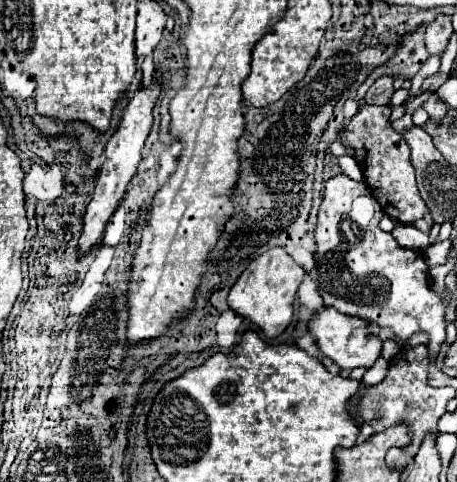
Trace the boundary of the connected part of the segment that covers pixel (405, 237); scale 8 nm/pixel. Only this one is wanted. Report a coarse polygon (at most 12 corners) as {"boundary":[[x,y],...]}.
{"boundary":[[396,223],[394,239],[404,247],[426,251],[428,235],[412,225]]}

